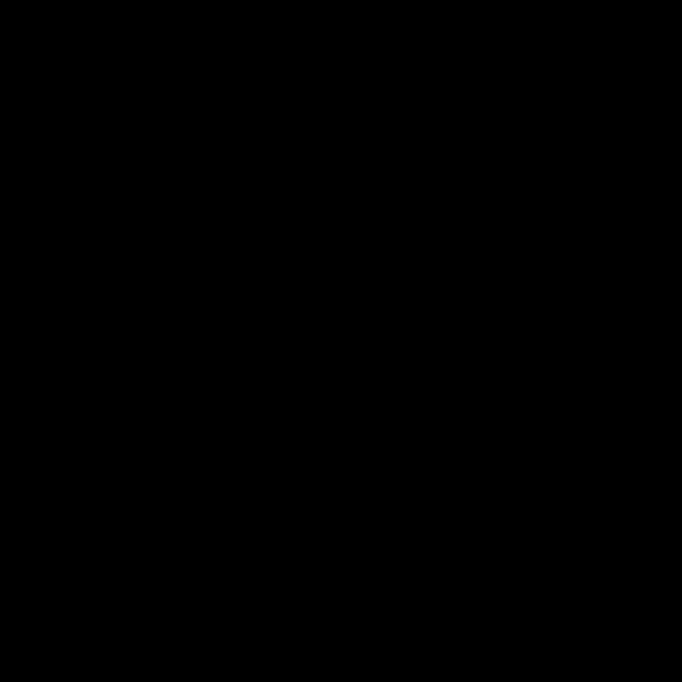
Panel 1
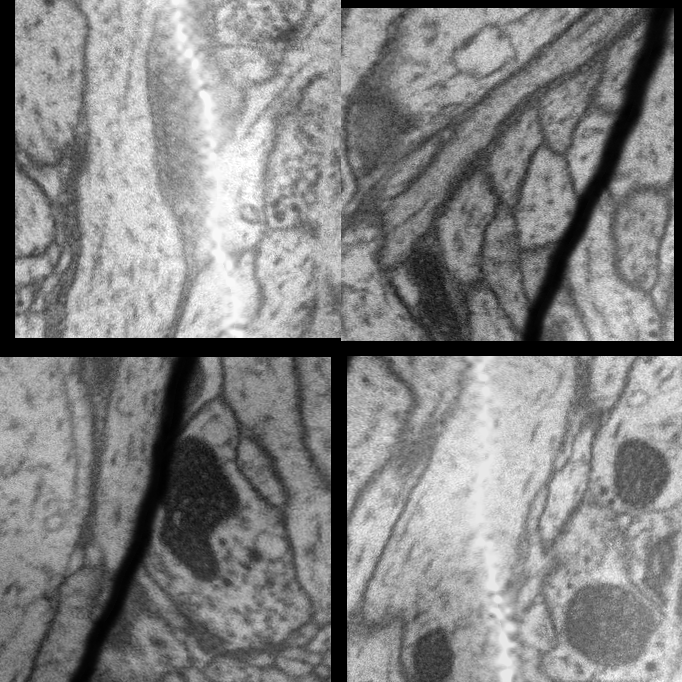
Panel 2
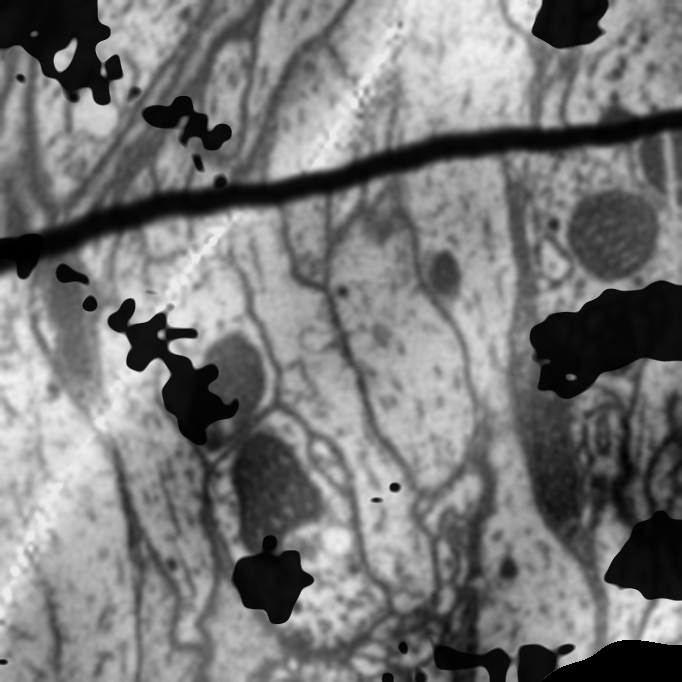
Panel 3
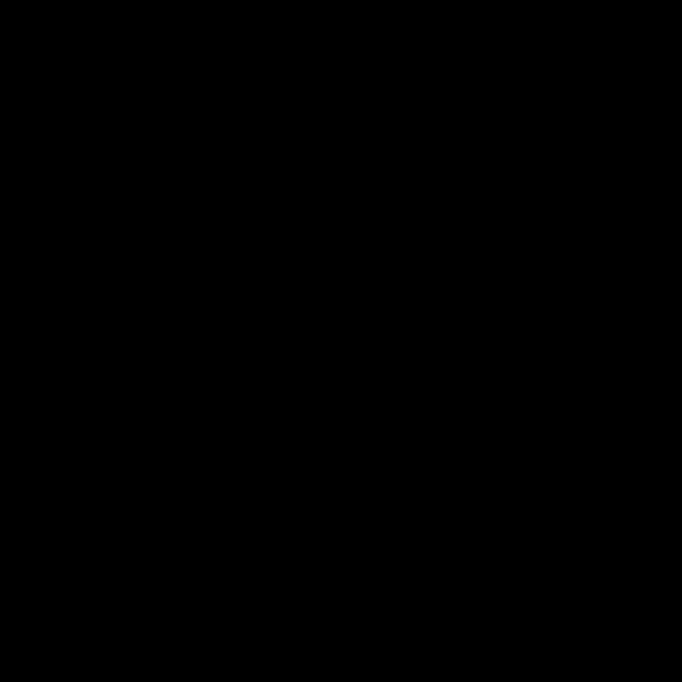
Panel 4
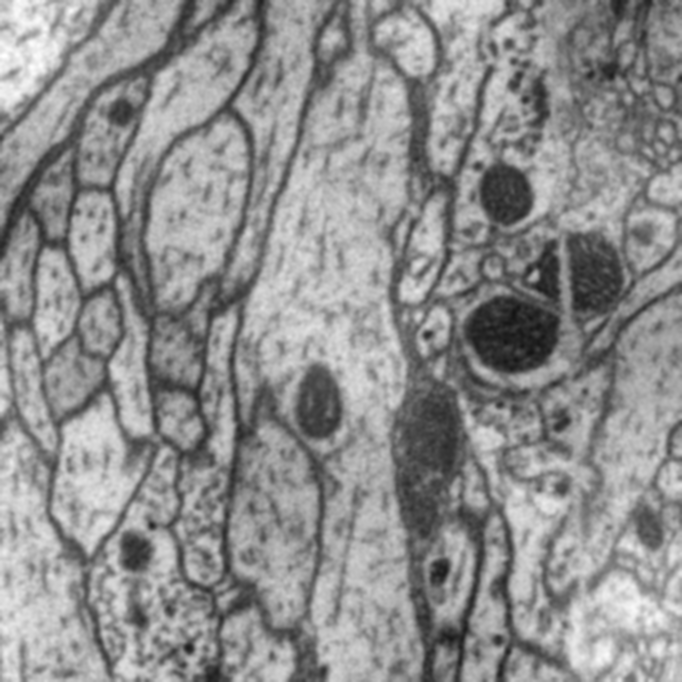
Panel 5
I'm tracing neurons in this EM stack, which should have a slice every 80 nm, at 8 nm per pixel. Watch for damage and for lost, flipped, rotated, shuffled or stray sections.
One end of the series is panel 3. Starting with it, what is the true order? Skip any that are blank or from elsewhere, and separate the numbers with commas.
3, 2, 5

